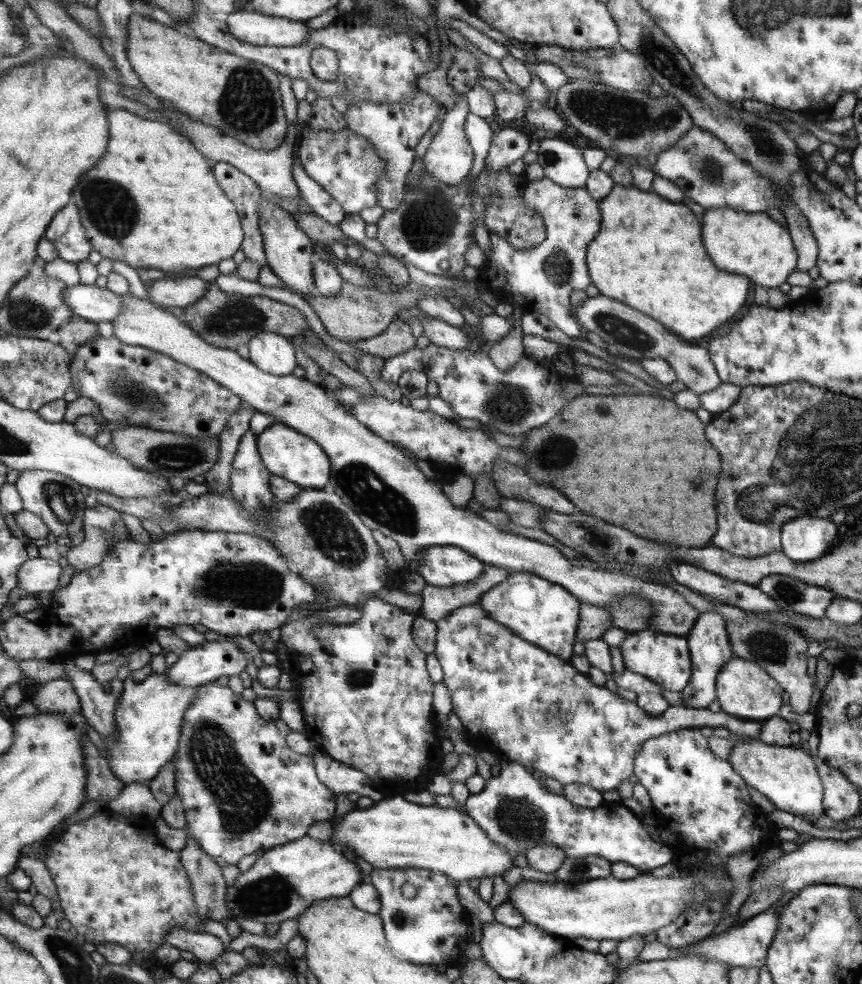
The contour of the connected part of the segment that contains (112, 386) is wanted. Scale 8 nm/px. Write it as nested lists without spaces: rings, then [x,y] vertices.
[[[110,334],[107,338],[97,335],[82,344],[74,354],[70,371],[72,388],[83,398],[93,400],[108,422],[124,422],[131,427],[171,432],[177,436],[189,436],[193,439],[213,439],[213,436],[219,436],[228,424],[230,416],[234,416],[245,403],[227,387],[201,374],[200,371],[175,362],[157,351],[129,346],[114,334]]]

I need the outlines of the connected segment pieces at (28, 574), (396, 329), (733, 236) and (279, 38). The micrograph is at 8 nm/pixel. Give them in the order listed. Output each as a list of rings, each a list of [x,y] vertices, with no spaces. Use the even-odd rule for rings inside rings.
[[[47,558],[29,559],[18,572],[18,586],[35,597],[41,592],[55,592],[59,588],[59,576],[63,568],[58,561]]]
[[[397,315],[379,336],[356,340],[349,344],[365,354],[380,356],[383,359],[403,354],[406,350],[413,348],[416,341],[409,328],[410,323],[408,319]]]
[[[709,208],[703,212],[701,218],[701,238],[705,238],[705,250],[709,250],[709,258],[721,266],[721,270],[729,274],[741,274],[747,276],[754,284],[765,288],[777,289],[780,284],[787,280],[787,276],[795,271],[795,260],[799,256],[795,252],[795,244],[791,242],[786,228],[781,228],[771,220],[767,213],[737,212],[731,208]]]
[[[242,9],[231,14],[226,18],[226,25],[229,34],[241,42],[255,46],[295,46],[308,37],[311,30],[305,26],[305,21],[289,20],[287,18],[275,18],[267,14],[259,14],[253,10]]]

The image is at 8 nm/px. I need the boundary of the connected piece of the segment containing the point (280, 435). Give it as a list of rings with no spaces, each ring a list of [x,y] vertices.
[[[274,422],[256,435],[260,461],[272,476],[284,478],[302,489],[327,489],[325,482],[331,480],[331,462],[324,451],[307,435],[293,430],[283,423]]]

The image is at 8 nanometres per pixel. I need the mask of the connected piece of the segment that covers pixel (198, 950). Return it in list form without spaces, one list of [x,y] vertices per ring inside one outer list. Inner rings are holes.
[[[179,928],[164,934],[164,942],[175,948],[191,952],[200,964],[212,965],[212,962],[225,949],[221,940],[210,933],[196,933]]]

